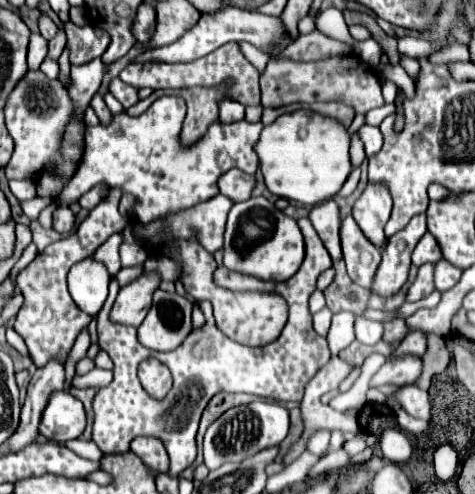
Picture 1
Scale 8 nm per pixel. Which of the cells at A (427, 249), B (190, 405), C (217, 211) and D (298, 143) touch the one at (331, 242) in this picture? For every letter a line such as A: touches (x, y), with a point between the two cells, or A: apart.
A: apart
B: touches (319, 237)
C: apart
D: touches (320, 203)

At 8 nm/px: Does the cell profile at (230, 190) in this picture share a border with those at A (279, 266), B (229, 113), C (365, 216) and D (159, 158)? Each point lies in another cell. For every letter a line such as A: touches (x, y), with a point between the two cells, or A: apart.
A: touches (242, 201)
B: apart
C: apart
D: touches (230, 169)

